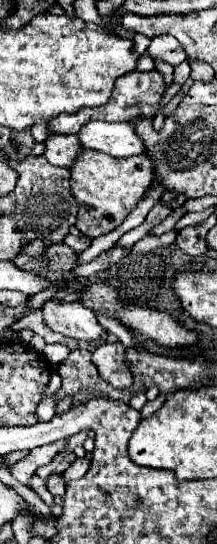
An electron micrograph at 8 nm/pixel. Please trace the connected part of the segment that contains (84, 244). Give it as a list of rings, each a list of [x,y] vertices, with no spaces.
[[[68,234],[66,238],[64,238],[64,244],[68,244],[76,254],[80,254],[80,252],[84,252],[88,246],[90,246],[90,238],[86,238],[86,236],[82,236],[82,238],[76,238],[76,236],[72,236],[72,234]]]

